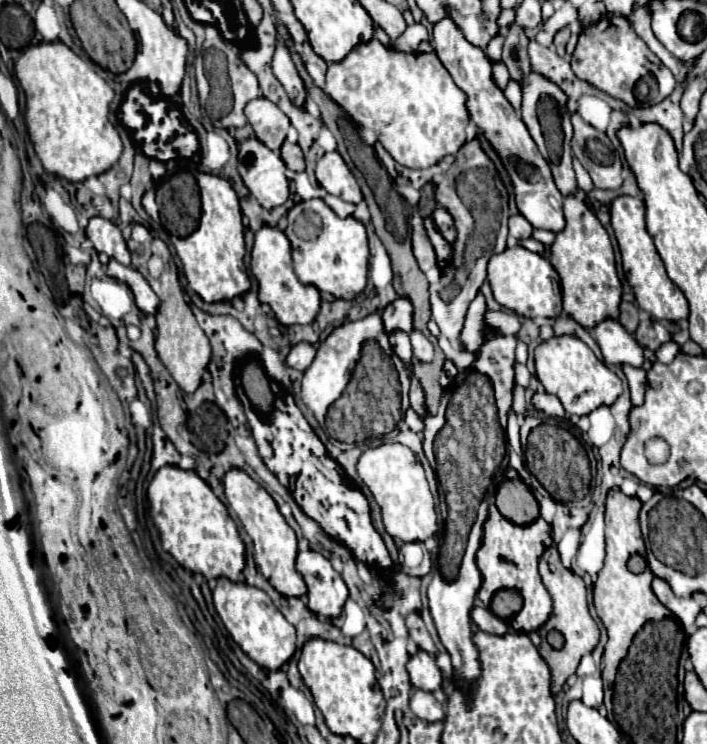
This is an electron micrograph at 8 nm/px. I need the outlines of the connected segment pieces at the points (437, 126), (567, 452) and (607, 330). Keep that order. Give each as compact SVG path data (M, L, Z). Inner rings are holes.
M376 37L368 43L358 43L342 61L330 63L326 71L326 93L344 107L354 121L372 129L384 149L410 169L436 165L442 157L454 155L466 141L466 125L470 121L466 95L452 81L436 53L402 53L394 47L384 47Z
M542 423L536 429L530 431L528 435L528 445L526 445L526 467L528 471L542 483L542 487L562 503L574 503L586 497L590 491L590 461L586 455L586 449L582 443L568 431L558 425L548 425Z
M602 321L592 329L596 343L602 349L608 365L632 365L642 367L644 349L642 345L620 325L620 321Z

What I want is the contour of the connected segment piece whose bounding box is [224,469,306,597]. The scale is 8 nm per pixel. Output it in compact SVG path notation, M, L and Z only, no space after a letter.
M230 469L224 475L224 493L230 503L230 507L238 513L244 529L252 537L254 561L262 576L282 595L286 597L302 597L306 593L306 583L302 575L294 569L296 561L296 533L286 523L284 515L280 513L276 501L270 497L270 493L256 483L248 473L242 469Z

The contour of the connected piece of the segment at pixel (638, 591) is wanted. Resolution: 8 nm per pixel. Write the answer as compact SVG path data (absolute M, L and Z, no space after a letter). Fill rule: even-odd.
M612 489L608 493L608 499L606 499L606 561L594 583L594 607L608 631L608 643L604 647L604 657L602 657L602 661L604 661L602 681L604 682L604 706L607 710L607 718L612 723L615 721L612 703L614 677L616 677L616 669L618 669L620 661L626 657L632 637L638 633L638 629L646 621L674 619L671 611L668 611L652 593L652 587L650 587L652 579L654 579L652 571L646 569L644 575L634 575L626 569L626 561L632 553L646 555L644 539L642 539L640 523L638 523L640 507L642 507L642 501L638 497L628 497L620 489Z

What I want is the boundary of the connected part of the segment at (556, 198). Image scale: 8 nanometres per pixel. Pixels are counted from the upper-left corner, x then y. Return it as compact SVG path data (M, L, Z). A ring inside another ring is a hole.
M546 165L546 177L536 183L522 179L520 175L512 175L514 191L516 191L516 205L518 211L532 223L532 227L548 229L548 231L562 231L566 221L562 213L564 197L558 193L550 169Z

